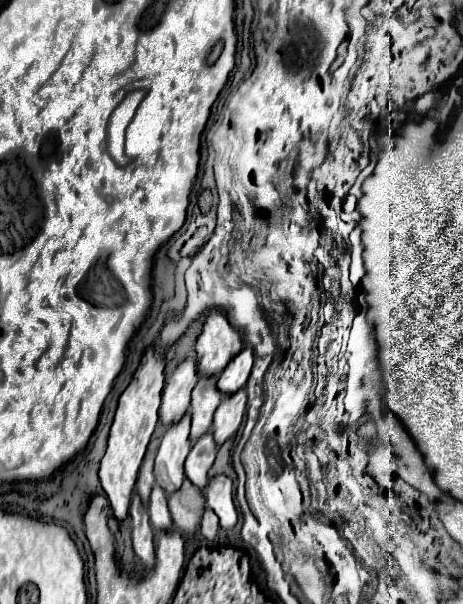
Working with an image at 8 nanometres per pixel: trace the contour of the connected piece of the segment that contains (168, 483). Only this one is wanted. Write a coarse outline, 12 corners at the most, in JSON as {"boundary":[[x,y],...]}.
{"boundary":[[190,411],[166,427],[154,477],[170,495],[184,481],[192,449]]}

